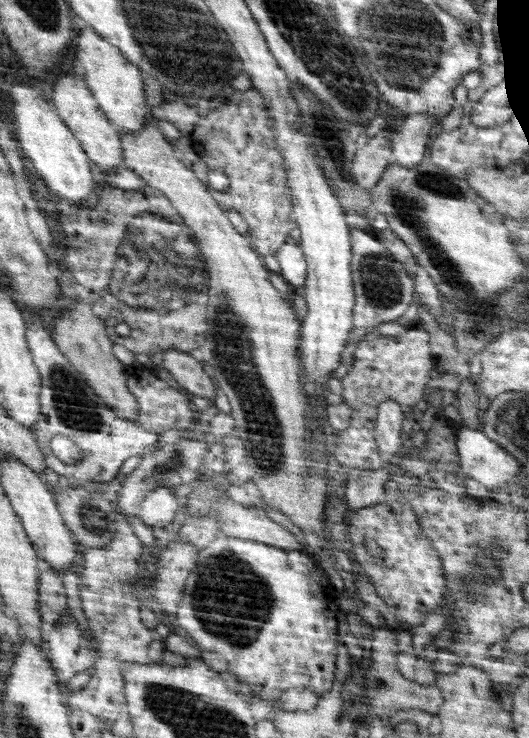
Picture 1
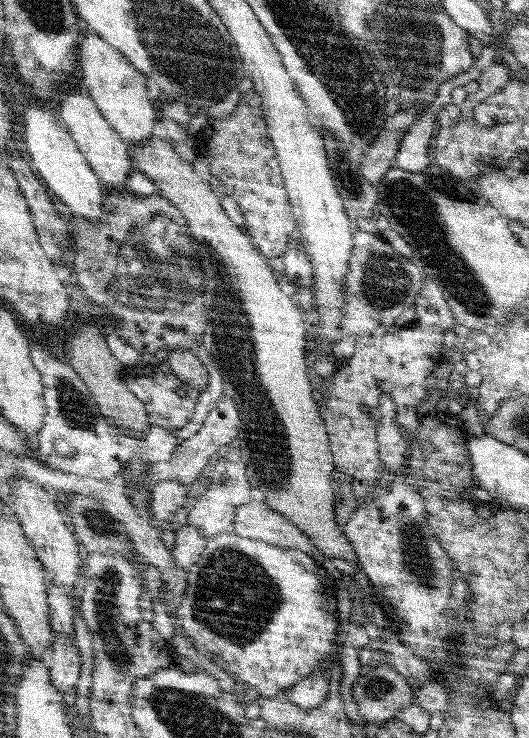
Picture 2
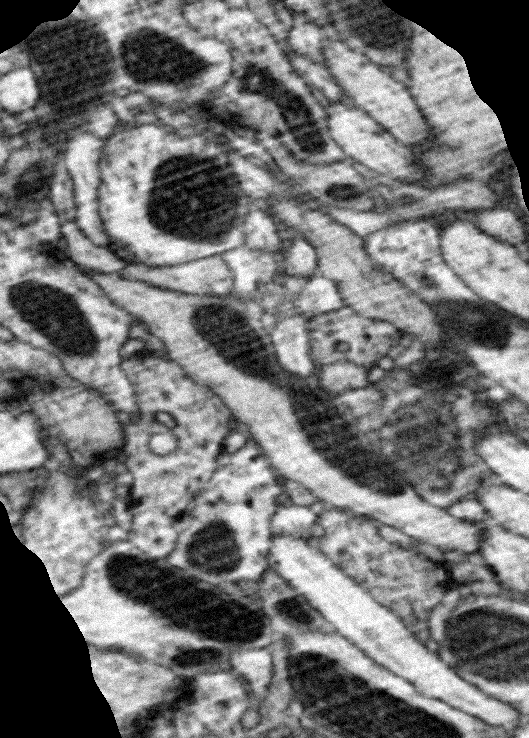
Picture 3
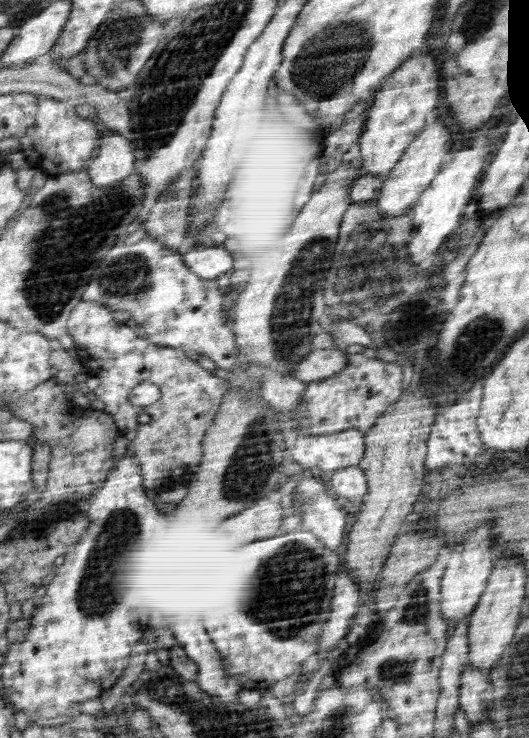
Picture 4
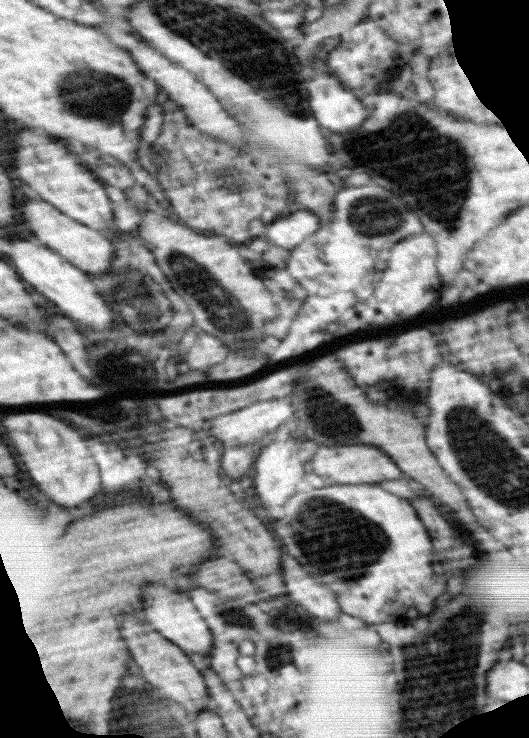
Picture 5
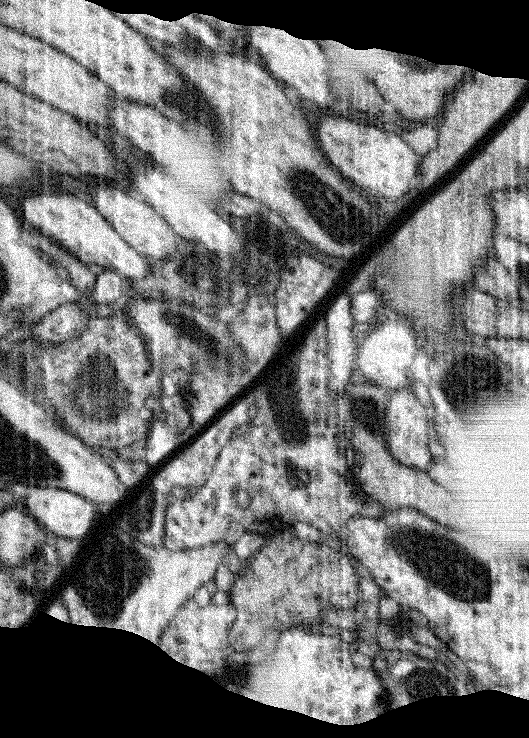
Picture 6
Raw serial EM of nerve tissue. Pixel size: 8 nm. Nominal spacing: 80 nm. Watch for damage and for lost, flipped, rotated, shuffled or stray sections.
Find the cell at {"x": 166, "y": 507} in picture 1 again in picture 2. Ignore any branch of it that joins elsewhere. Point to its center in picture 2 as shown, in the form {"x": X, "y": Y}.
{"x": 170, "y": 495}

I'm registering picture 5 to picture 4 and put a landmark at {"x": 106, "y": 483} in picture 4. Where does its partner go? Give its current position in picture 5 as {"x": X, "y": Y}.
{"x": 458, "y": 366}

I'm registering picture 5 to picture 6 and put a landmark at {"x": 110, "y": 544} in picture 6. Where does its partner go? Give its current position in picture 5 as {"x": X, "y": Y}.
{"x": 419, "y": 180}

